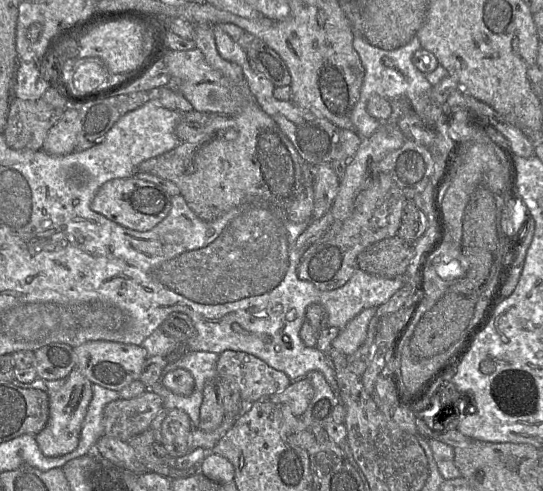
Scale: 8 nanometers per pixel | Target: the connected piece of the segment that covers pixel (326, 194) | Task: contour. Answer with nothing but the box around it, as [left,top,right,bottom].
[312,164,339,219]

